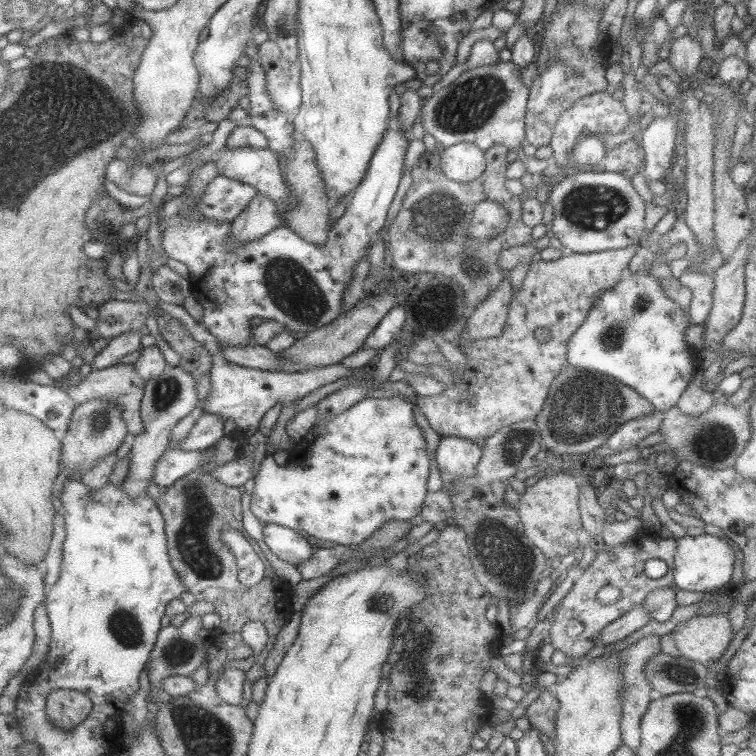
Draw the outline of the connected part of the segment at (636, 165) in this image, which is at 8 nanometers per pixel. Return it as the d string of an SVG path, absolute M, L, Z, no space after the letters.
M628 139L620 145L614 146L606 152L602 163L594 166L595 172L616 172L629 179L645 168L645 155L643 146L634 139Z

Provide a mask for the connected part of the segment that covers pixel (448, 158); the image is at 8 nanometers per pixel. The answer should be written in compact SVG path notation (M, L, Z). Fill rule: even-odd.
M473 142L460 143L444 148L443 168L452 179L461 183L470 183L478 180L486 170L487 152Z

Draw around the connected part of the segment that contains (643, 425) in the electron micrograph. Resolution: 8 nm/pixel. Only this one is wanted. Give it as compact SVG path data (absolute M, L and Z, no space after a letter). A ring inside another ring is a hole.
M657 411L651 416L630 420L608 438L605 446L615 453L635 448L647 436L658 433L663 417L664 413Z

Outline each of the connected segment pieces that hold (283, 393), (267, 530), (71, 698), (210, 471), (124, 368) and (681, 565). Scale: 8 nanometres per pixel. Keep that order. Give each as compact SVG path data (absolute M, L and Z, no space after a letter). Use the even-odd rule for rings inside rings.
M161 299L158 302L166 317L182 319L194 338L207 346L215 359L213 392L203 403L205 414L222 415L227 420L236 421L239 425L237 435L244 438L249 438L259 432L260 424L262 424L266 412L277 404L288 405L292 401L303 399L310 393L324 388L327 384L354 377L352 375L354 368L346 368L342 364L316 367L308 371L268 371L235 364L224 355L219 338L206 325L200 325L200 320L194 317L185 305L172 304Z
M268 523L264 528L264 539L280 559L296 566L308 562L316 552L314 539L282 524Z
M56 689L48 696L48 715L60 728L80 726L92 714L94 707L90 695L76 690Z
M215 447L210 449L208 458L211 460L175 482L172 487L166 488L159 506L167 518L169 549L180 577L184 579L189 592L195 595L196 600L212 602L216 606L216 612L221 616L222 634L214 634L214 642L219 650L209 651L209 672L216 673L222 668L227 668L230 661L254 656L254 648L246 644L242 634L248 622L257 620L266 622L272 632L270 646L274 648L277 645L280 632L289 623L293 593L292 579L280 578L272 565L268 578L264 579L260 586L248 587L242 583L238 557L224 541L224 528L232 526L234 530L240 530L244 536L248 536L242 512L242 496L245 491L216 479L214 470L225 465L216 461L212 466L212 460L218 458L218 449Z
M118 364L105 370L98 370L82 379L77 386L70 386L69 382L63 383L63 388L74 398L78 406L90 402L92 400L111 400L117 406L122 407L125 412L125 419L128 422L131 436L144 435L147 432L147 427L143 418L143 399L145 398L146 382L140 377L136 364Z
M708 533L686 535L676 540L676 558L674 561L674 582L678 589L690 592L702 591L708 594L718 591L720 586L733 582L735 553L733 546L726 539Z

